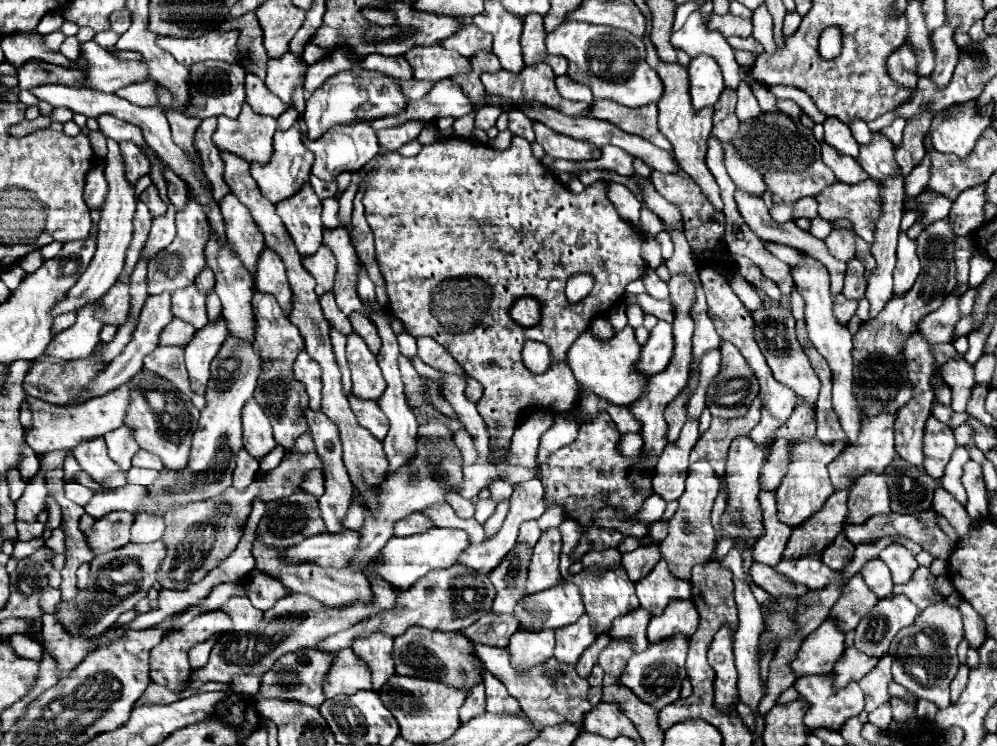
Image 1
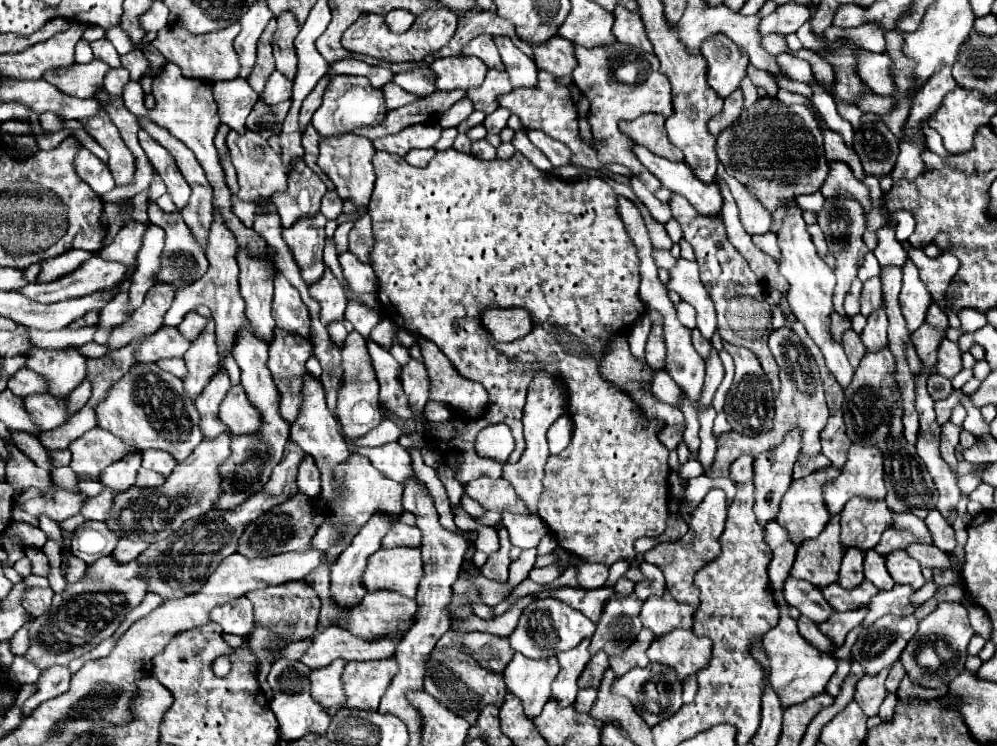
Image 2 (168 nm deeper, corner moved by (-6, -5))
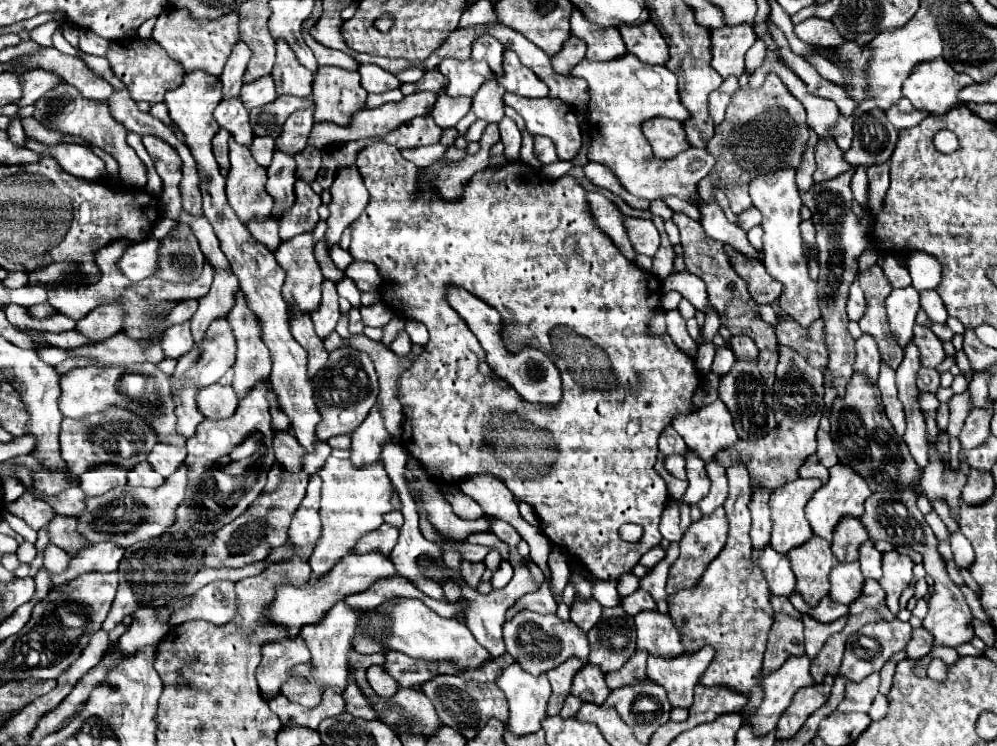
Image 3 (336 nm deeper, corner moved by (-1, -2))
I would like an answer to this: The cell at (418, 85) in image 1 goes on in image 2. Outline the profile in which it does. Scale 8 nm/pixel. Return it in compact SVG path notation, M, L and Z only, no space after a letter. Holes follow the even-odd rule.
M388 82L384 88L382 88L384 96L386 96L386 104L390 104L390 110L396 110L396 108L402 108L406 104L412 104L416 100L414 94L398 88L394 82Z

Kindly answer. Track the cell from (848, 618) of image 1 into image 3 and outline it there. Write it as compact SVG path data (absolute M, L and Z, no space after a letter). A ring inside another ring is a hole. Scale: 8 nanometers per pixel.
M803 615L801 621L805 625L805 631L803 631L805 633L805 653L807 653L809 659L813 659L821 651L827 637L831 637L833 633L837 633L837 631L841 631L845 627L847 619L841 617L841 619L833 621L833 623L817 623L809 615Z

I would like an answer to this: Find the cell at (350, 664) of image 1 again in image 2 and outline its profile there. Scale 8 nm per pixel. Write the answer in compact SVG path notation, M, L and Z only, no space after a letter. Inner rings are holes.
M338 658L332 664L328 664L320 670L314 670L310 674L312 696L324 708L342 706L346 702L346 692L344 692L344 682L342 682L344 666L346 666L346 662L342 658Z

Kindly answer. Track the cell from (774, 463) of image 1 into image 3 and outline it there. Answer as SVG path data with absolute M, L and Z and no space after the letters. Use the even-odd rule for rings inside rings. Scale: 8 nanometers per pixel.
M811 455L811 457L803 463L803 467L799 469L799 475L801 475L801 477L817 477L817 479L821 479L823 483L829 481L829 469L823 467L823 465L817 461L815 455Z

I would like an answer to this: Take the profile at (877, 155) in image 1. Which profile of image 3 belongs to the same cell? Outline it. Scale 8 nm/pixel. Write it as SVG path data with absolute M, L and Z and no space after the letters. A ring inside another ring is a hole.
M871 109L855 117L853 143L845 153L845 161L851 165L871 167L889 161L897 143L897 131L885 117L885 111Z

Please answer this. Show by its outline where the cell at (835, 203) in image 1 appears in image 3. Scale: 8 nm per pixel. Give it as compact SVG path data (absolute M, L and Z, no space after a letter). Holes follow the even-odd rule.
M833 137L819 139L819 143L815 147L815 161L817 161L817 169L813 173L815 183L833 179L833 177L841 175L843 171L851 169L851 165L843 159L843 151L837 147Z

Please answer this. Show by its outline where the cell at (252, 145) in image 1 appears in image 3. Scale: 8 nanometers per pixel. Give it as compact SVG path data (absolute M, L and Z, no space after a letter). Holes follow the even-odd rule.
M229 141L231 169L227 175L227 201L241 223L269 217L273 199L265 193L265 169L259 167L245 145Z

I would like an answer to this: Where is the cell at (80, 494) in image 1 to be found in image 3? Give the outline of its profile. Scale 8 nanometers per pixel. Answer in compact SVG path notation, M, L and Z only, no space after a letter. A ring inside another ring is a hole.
M29 491L23 493L17 501L7 503L7 511L17 515L19 519L23 519L35 531L39 531L55 515L53 509L49 507L49 503L45 503L41 499L35 499Z

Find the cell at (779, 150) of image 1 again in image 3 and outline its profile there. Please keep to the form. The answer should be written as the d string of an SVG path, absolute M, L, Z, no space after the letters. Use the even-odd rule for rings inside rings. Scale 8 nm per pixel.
M769 73L765 83L759 89L741 87L733 93L731 103L725 113L725 121L715 127L713 139L707 143L707 151L715 157L715 167L711 171L713 183L717 181L717 187L723 189L723 193L729 199L729 207L733 213L741 213L751 207L751 197L747 193L749 181L761 173L769 173L773 165L775 167L799 167L803 145L799 145L799 127L805 125L805 109L801 101L797 101L783 85L783 81ZM797 127L797 129L793 129ZM787 133L797 133L795 139L787 141ZM791 145L791 147L787 147Z

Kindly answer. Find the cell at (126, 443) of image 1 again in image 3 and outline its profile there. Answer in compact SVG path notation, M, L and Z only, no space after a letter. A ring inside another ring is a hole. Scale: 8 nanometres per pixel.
M99 465L97 469L89 469L83 475L79 475L79 487L83 489L85 497L107 493L115 487L123 487L127 483L125 469L117 465Z

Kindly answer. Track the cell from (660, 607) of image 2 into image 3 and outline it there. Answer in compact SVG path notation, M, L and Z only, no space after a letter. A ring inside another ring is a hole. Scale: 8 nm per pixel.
M645 611L635 615L637 649L659 657L677 657L683 653L681 635L669 621L669 615L657 611Z

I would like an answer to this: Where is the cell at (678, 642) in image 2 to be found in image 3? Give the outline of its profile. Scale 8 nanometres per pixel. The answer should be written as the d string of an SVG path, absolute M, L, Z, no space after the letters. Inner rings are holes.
M703 647L693 655L673 657L669 661L663 657L649 657L647 675L653 683L661 685L667 691L671 707L689 709L693 703L693 687L699 683L699 677L709 667L711 659L711 647Z

